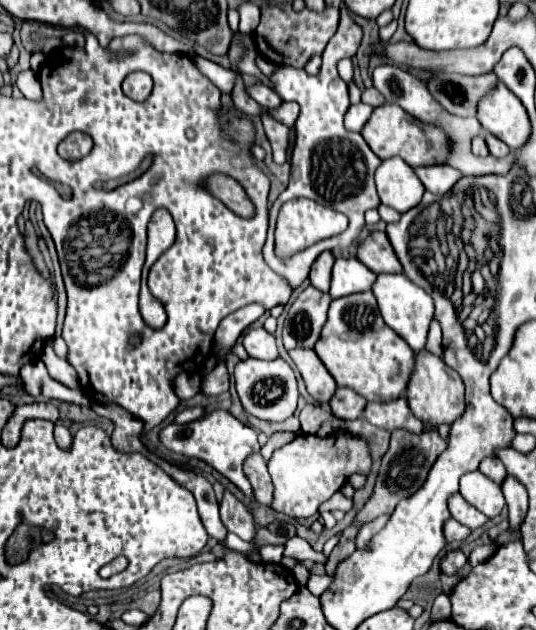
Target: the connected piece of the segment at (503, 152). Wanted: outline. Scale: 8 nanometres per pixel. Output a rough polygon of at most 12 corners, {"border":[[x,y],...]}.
{"border":[[485,134],[489,152],[495,158],[507,156],[509,146],[495,138],[493,134]]}

